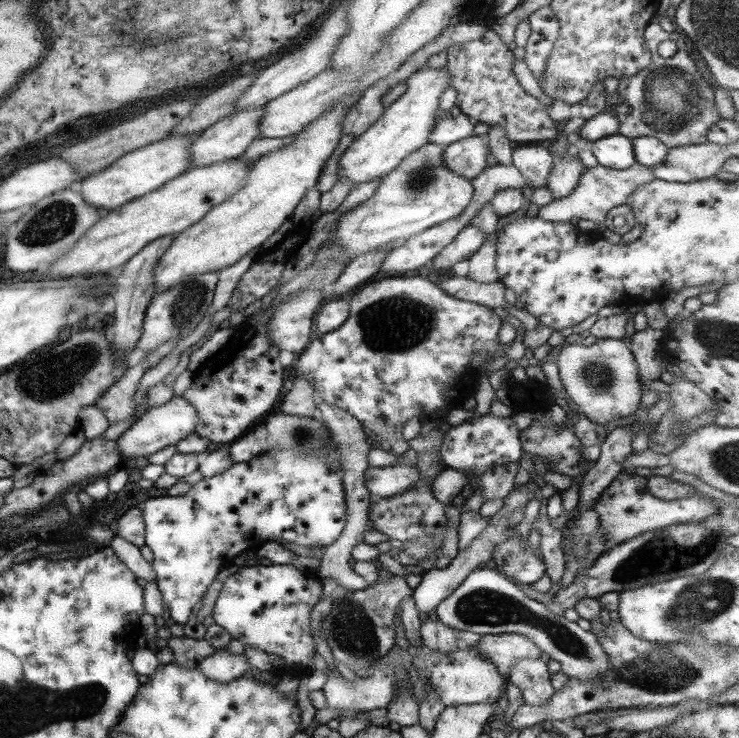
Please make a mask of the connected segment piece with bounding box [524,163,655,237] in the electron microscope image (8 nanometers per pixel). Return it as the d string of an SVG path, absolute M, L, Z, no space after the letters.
M632 164L625 170L613 170L605 168L601 165L596 165L590 168L586 168L575 185L575 188L571 189L569 194L562 196L558 199L553 199L548 204L542 207L537 207L535 204L529 202L525 205L524 215L528 218L541 217L541 220L549 222L551 224L557 224L559 222L574 223L579 220L589 220L595 224L595 231L599 233L601 237L603 231L605 231L605 217L606 212L611 210L614 206L624 204L626 196L634 189L640 186L640 184L648 183L653 180L653 175L648 168L641 166L640 164Z

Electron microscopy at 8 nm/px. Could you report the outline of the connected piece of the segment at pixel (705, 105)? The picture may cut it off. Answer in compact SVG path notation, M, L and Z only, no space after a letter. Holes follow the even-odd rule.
M651 20L644 28L644 42L650 52L649 64L637 74L621 78L615 91L622 98L620 102L631 108L627 118L619 123L618 133L628 139L653 137L660 140L668 149L705 143L707 131L720 119L720 116L713 102L714 90L711 90L711 86L695 70L693 60L689 60L690 44L681 33L663 31L657 20ZM665 40L674 41L677 46L677 50L668 58L658 55L656 51L658 44Z

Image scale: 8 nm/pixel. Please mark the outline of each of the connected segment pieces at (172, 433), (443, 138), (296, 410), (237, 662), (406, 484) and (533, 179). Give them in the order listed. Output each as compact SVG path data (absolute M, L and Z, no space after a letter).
M182 396L173 397L162 405L146 409L135 422L122 432L115 440L120 459L147 457L164 446L174 445L192 432L193 425L197 422L194 408Z
M460 113L455 118L451 116L437 118L434 129L429 135L428 142L446 147L448 144L472 136L475 124L475 120L471 120L463 113Z
M296 376L292 388L283 396L283 402L281 402L277 412L311 417L321 421L322 418L316 409L316 403L317 399L311 390L311 384L304 377Z
M214 649L197 666L207 679L230 681L242 676L250 665L245 655L231 654L224 649Z
M391 464L384 467L367 467L363 471L364 487L371 498L380 499L398 495L416 483L420 477L414 465Z
M539 142L513 148L511 158L511 164L527 179L529 188L539 188L545 184L552 155Z

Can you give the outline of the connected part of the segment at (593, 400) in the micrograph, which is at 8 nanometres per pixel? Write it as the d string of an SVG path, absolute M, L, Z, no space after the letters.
M612 338L584 341L571 339L561 346L556 366L562 388L577 408L599 429L615 418L627 416L638 409L643 382L637 375L629 347Z

